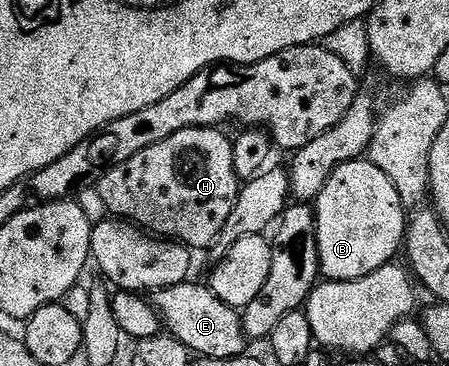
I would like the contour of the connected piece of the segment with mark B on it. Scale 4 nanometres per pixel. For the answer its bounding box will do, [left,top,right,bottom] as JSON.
[316,158,408,283]

